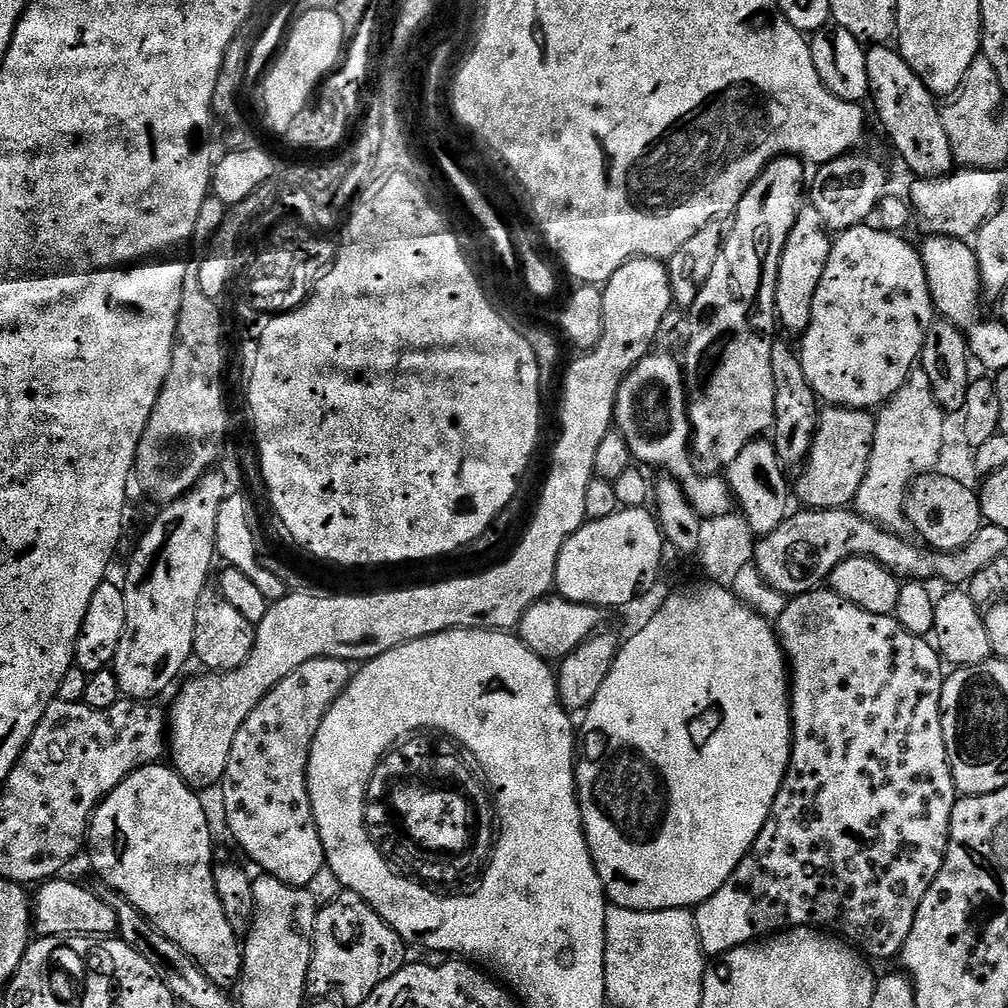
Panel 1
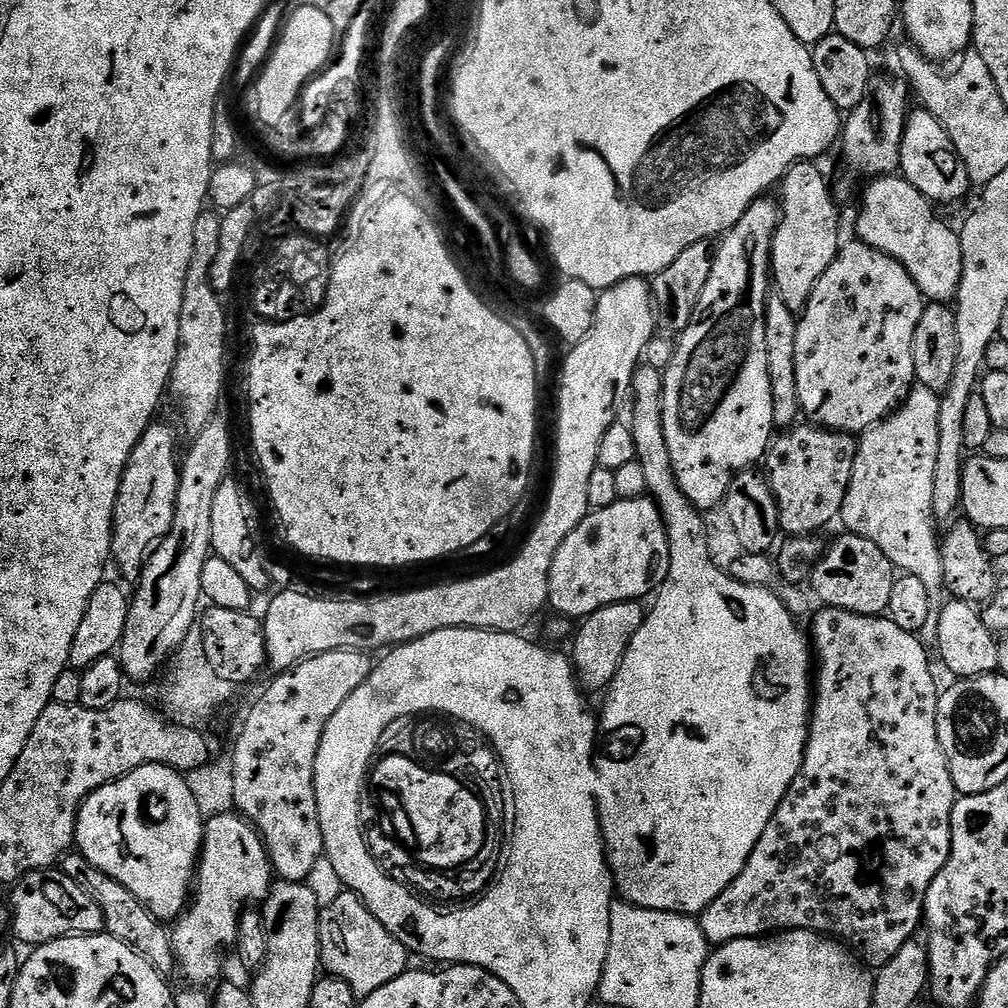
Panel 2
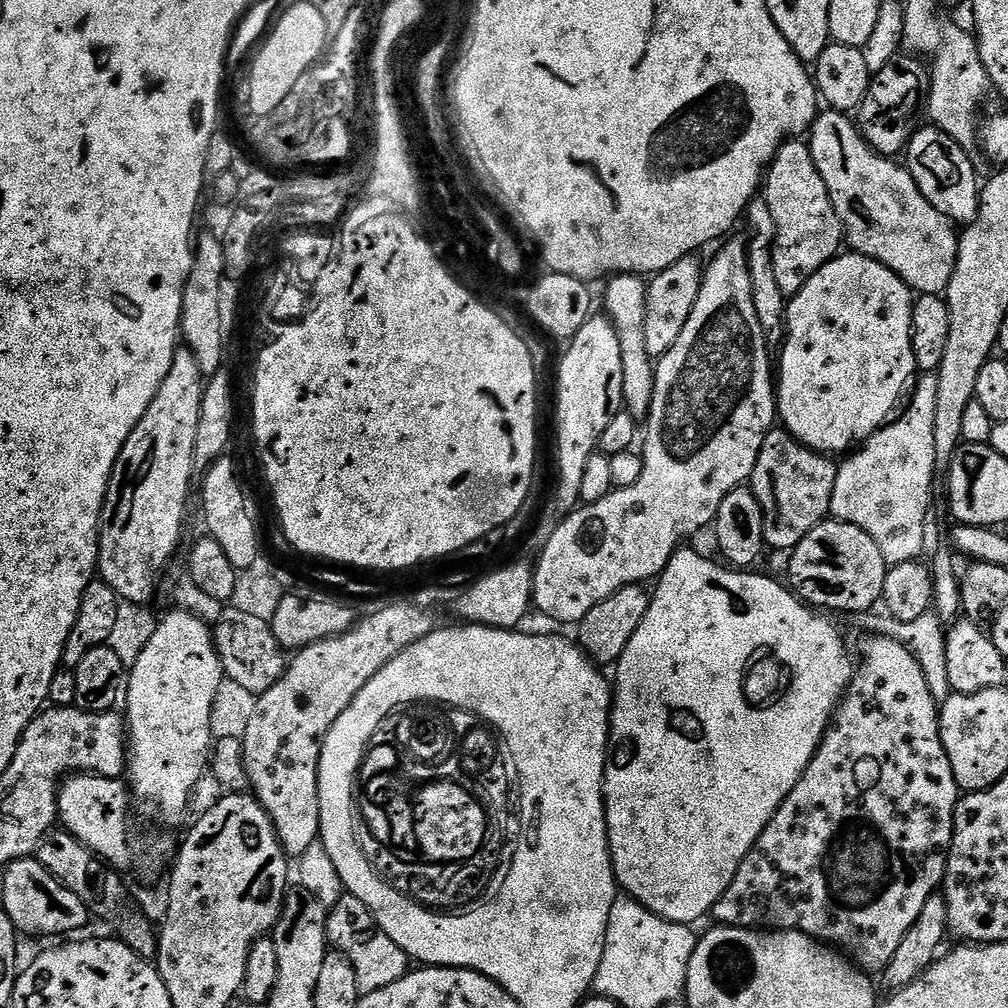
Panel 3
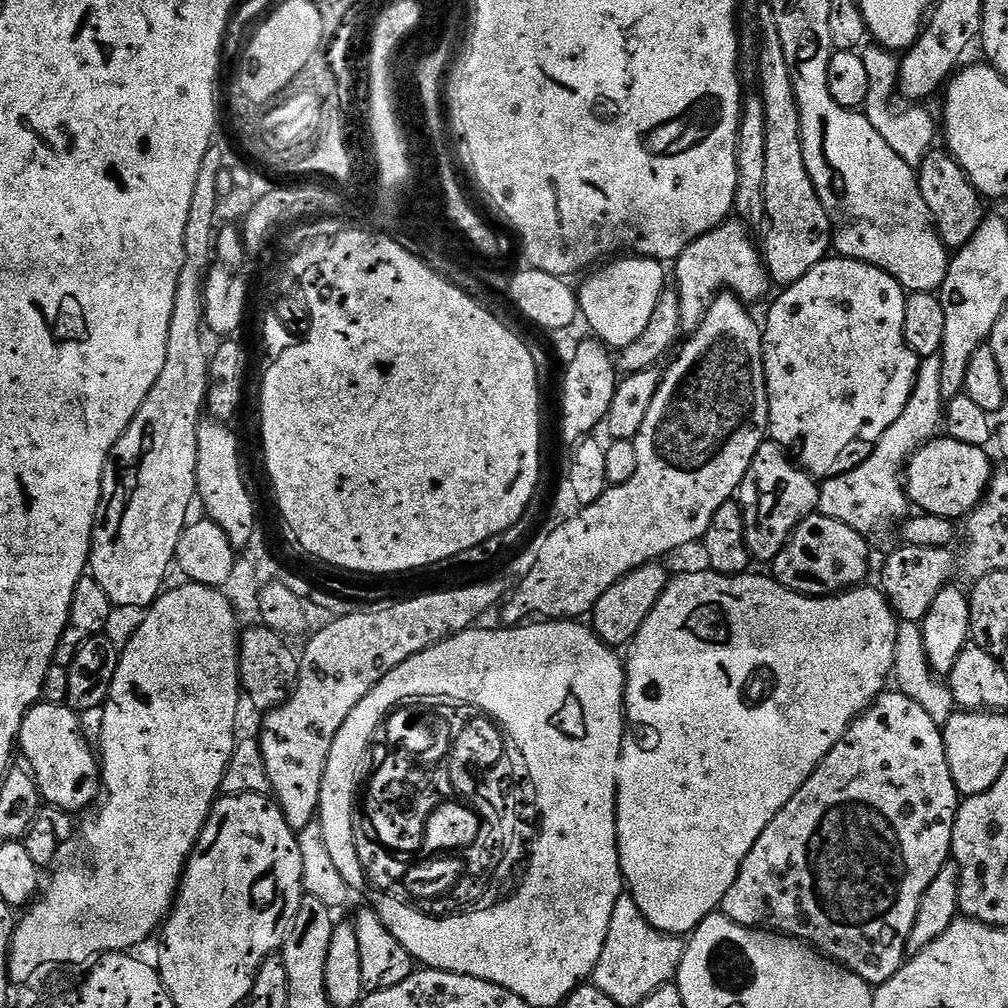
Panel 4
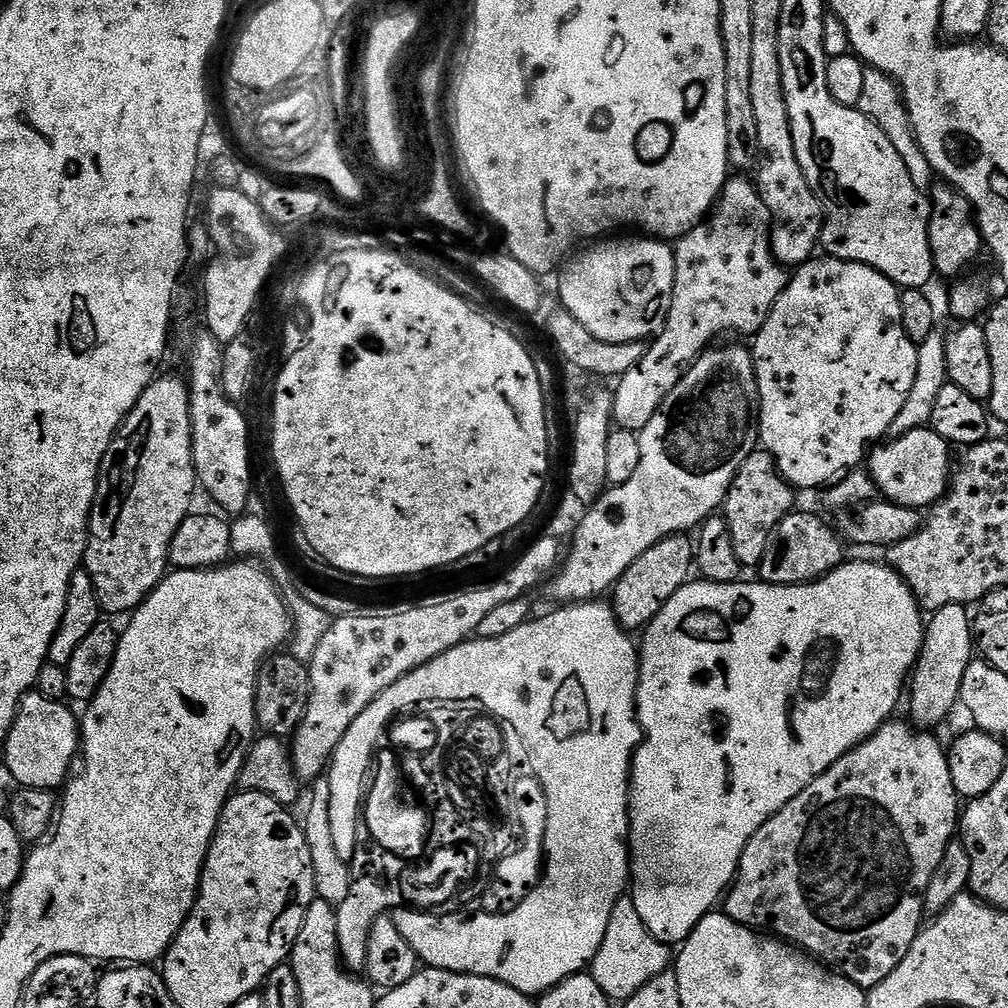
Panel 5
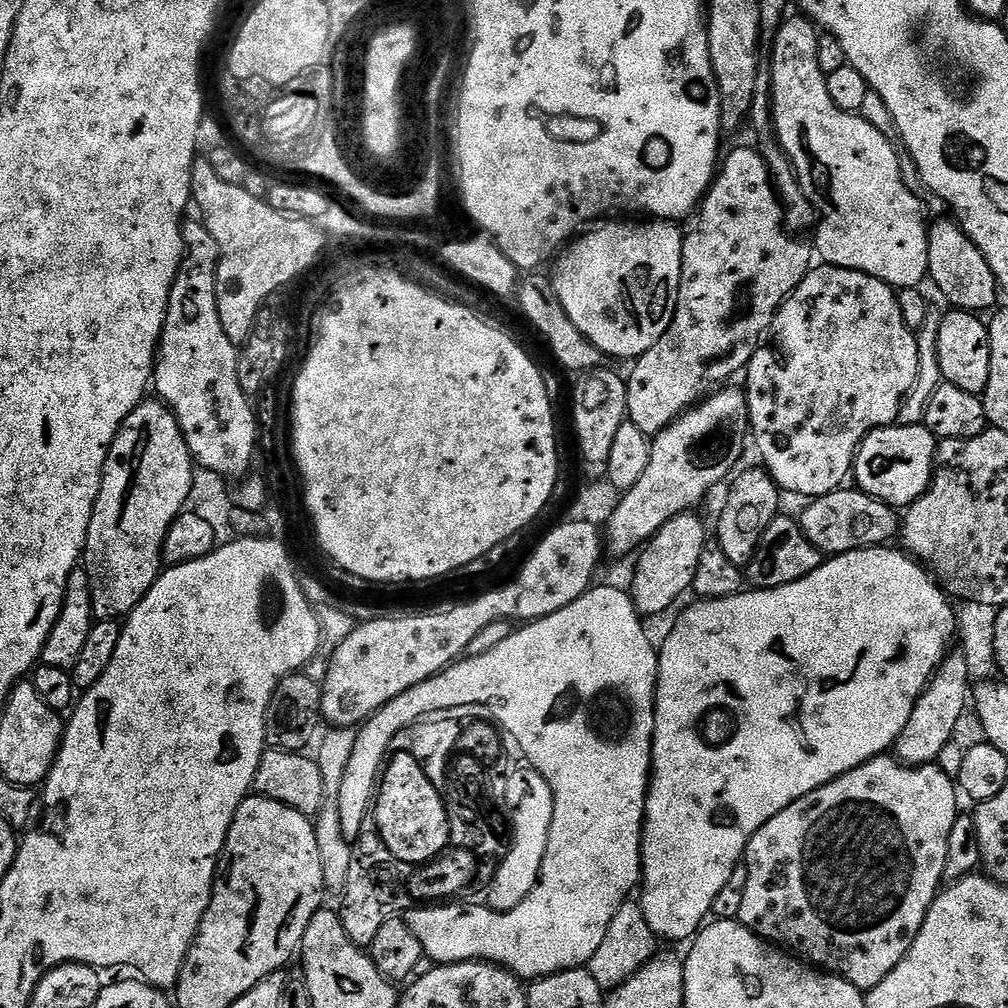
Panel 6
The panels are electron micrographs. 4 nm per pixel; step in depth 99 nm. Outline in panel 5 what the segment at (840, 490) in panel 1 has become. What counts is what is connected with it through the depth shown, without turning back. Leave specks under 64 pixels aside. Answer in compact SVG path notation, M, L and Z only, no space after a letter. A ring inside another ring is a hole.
M757 450L742 462L728 496L722 505L722 515L728 522L730 538L734 542L734 554L745 569L759 569L762 554L766 554L768 539L777 526L788 517L797 503L797 493L778 470L776 459L769 452Z

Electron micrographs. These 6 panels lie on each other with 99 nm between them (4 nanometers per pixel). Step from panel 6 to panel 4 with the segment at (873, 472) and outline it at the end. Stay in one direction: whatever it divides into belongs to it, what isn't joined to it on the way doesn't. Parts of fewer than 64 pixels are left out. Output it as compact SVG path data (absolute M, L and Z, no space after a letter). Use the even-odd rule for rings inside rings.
M947 434L928 441L917 452L912 453L906 465L909 501L915 507L917 504L921 513L944 516L953 522L959 521L959 516L960 519L967 517L984 499L984 493L992 481L994 465L988 454L978 446L966 446L966 442L951 440Z

